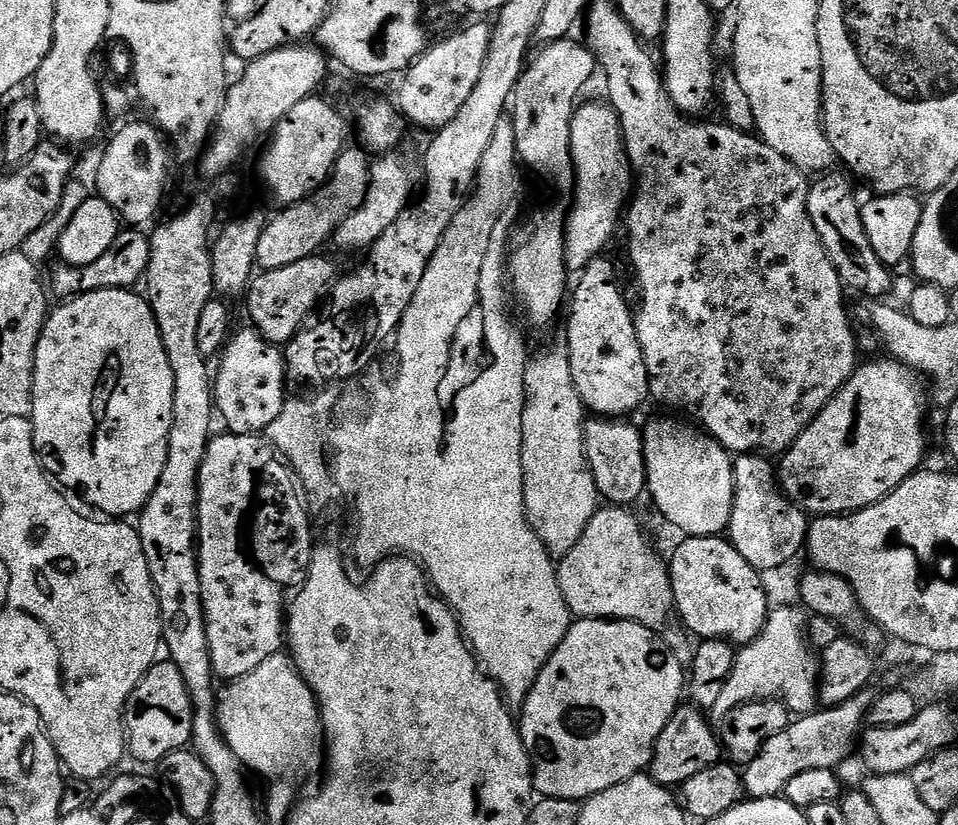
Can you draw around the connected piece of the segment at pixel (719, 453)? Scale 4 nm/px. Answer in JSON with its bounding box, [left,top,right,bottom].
[642,418,734,537]

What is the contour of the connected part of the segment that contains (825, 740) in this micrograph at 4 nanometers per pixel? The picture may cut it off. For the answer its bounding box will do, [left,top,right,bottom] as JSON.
[742,690,874,800]

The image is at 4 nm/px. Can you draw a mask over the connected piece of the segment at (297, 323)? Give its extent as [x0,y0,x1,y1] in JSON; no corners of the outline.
[246,254,338,345]

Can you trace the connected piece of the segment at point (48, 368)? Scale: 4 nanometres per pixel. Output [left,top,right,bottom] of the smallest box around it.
[32,288,174,518]

